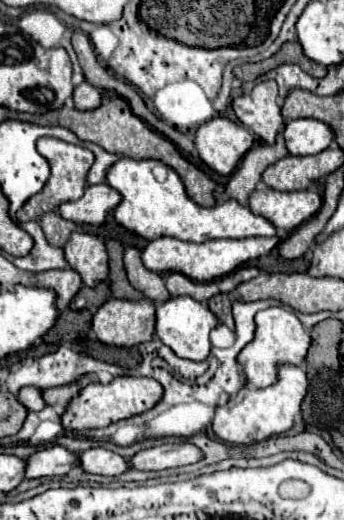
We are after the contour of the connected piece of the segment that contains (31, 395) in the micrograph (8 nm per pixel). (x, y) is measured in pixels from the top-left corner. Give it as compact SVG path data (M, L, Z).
M33 386L21 388L19 394L17 394L17 398L19 398L19 402L21 402L27 410L39 412L39 410L45 406L45 402L43 402L43 398L41 398L41 390L39 390L39 388L33 388Z

